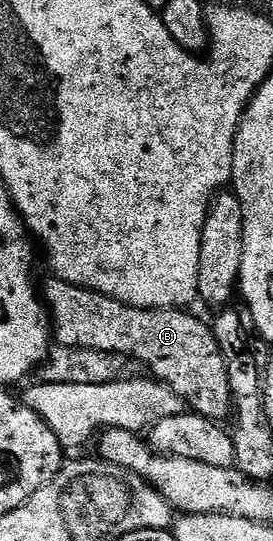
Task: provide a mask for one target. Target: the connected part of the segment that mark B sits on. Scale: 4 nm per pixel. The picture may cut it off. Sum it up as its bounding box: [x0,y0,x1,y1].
[42,277,233,421]

